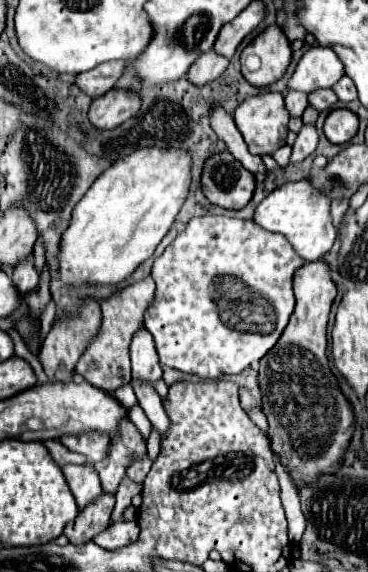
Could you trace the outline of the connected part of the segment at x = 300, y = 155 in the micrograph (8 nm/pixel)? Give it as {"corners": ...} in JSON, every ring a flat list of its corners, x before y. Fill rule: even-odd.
{"corners":[[302,125,302,129,298,131,294,149,292,149,292,159,290,163,298,163,302,159,306,159,318,145,318,133,314,125]]}

